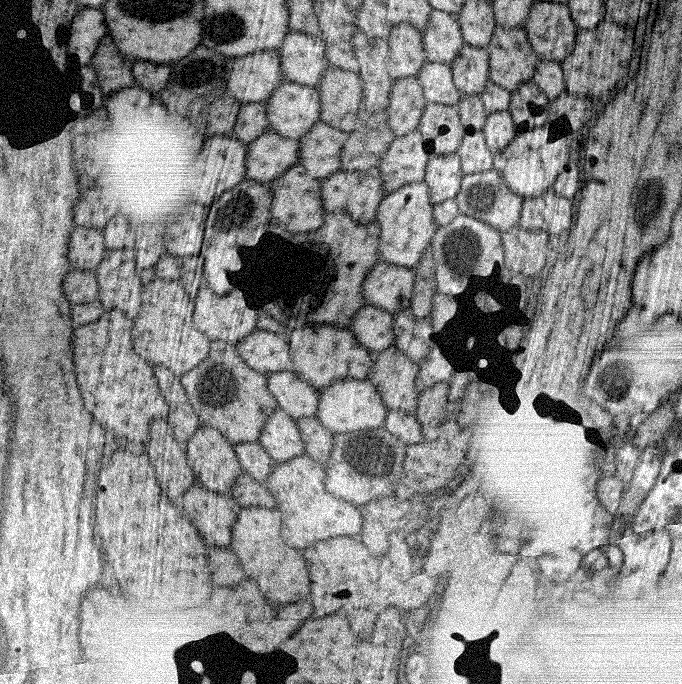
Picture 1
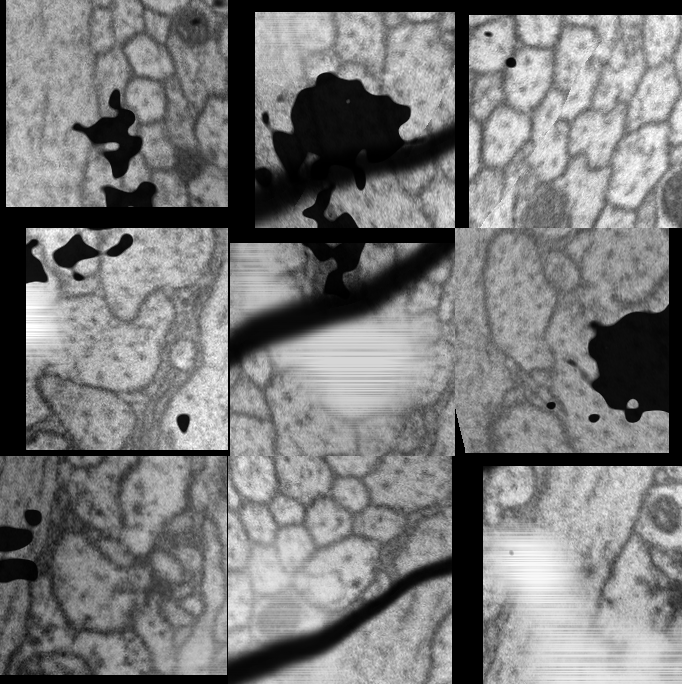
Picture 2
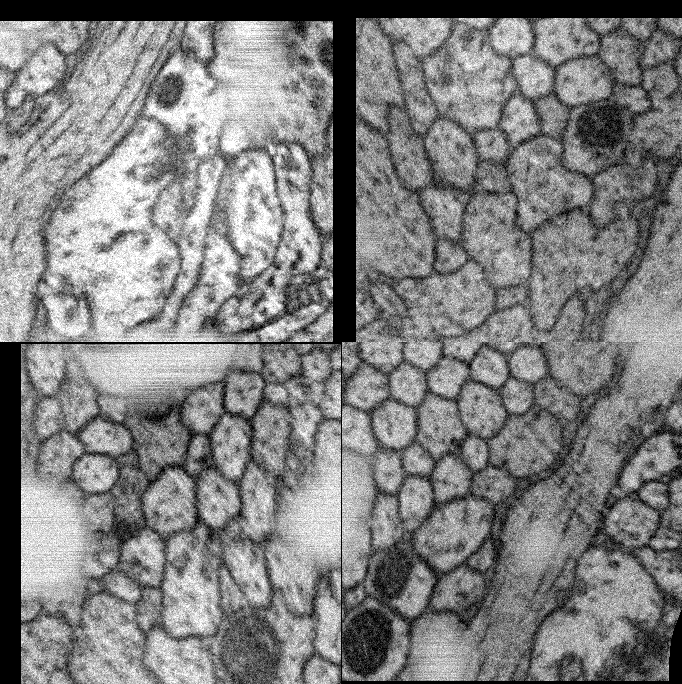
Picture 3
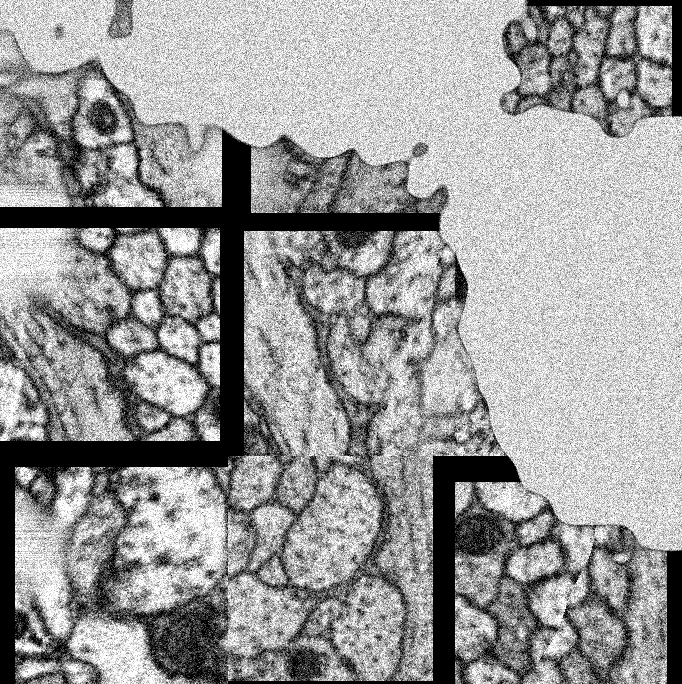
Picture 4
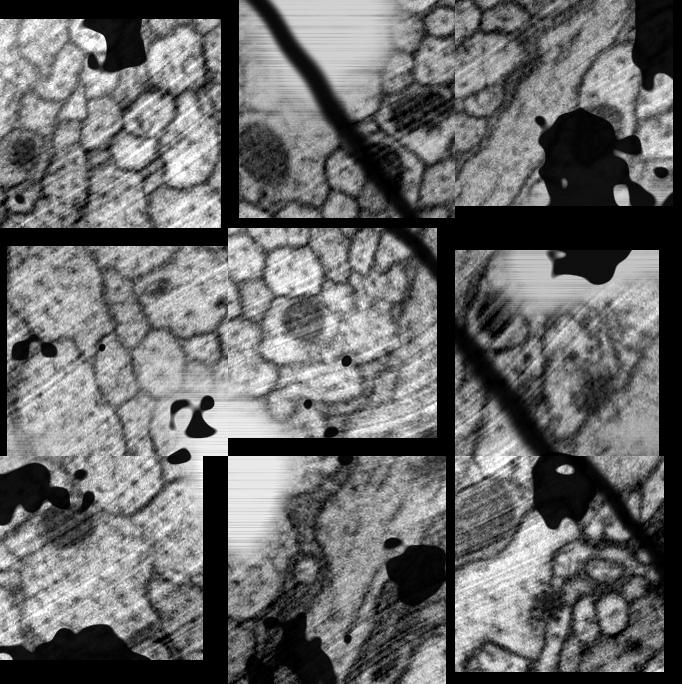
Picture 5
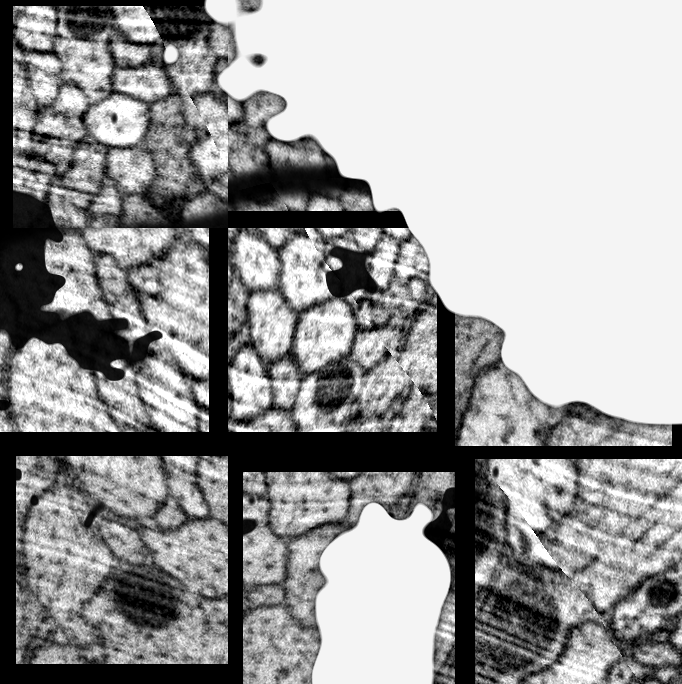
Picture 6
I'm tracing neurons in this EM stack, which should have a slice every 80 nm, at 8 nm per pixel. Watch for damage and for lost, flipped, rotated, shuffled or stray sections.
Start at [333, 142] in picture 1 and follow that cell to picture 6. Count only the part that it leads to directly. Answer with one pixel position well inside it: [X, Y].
[268, 100]

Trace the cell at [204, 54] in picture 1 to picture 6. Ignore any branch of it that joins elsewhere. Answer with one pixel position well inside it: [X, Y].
[175, 25]

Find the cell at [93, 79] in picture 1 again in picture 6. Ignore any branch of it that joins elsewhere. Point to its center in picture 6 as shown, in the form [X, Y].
[43, 69]

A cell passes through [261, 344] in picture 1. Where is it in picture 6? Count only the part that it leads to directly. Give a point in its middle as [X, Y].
[257, 261]

